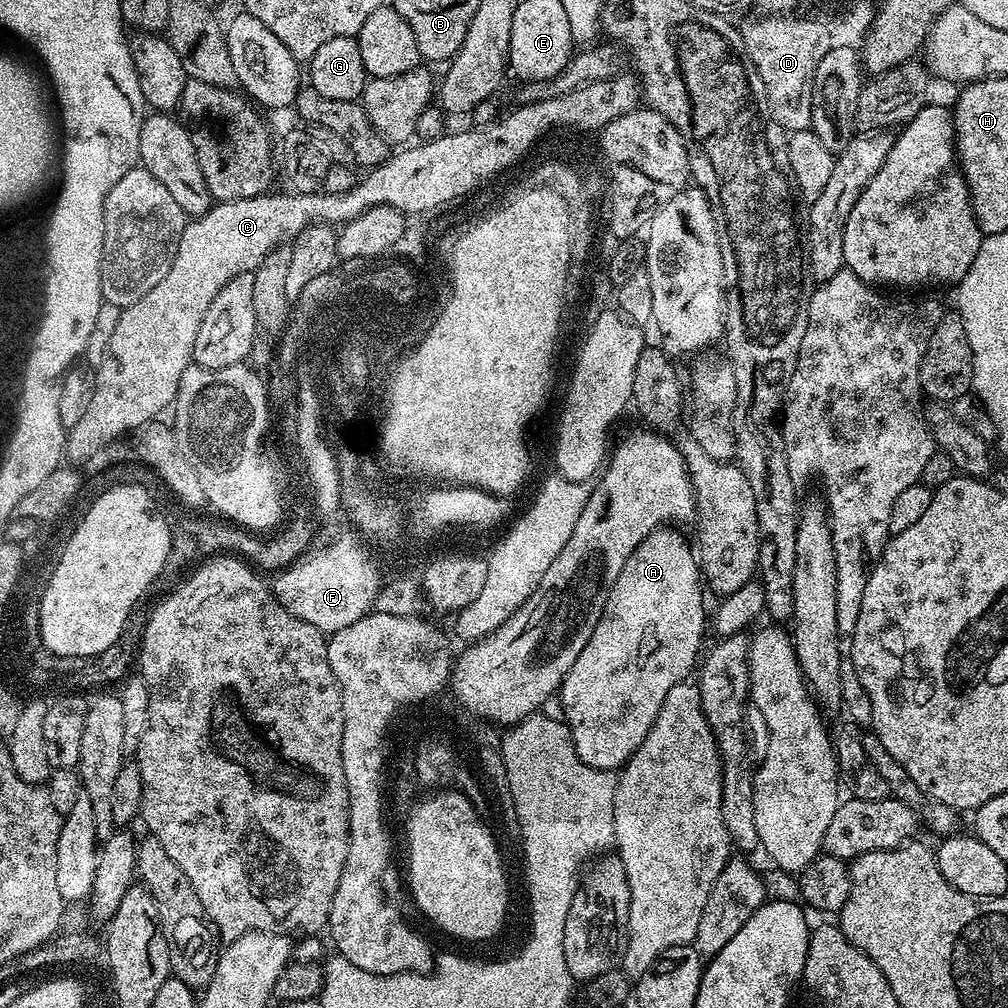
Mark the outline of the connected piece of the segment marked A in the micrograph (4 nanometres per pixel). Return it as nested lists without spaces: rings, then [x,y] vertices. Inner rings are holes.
[[[672,526],[658,528],[630,554],[626,566],[622,566],[622,574],[618,574],[618,582],[610,590],[610,598],[606,598],[602,618],[594,626],[590,642],[582,646],[582,654],[578,654],[574,666],[570,666],[570,674],[560,684],[558,701],[572,733],[572,744],[578,758],[592,768],[623,769],[638,746],[642,746],[646,734],[650,734],[654,718],[658,718],[658,710],[666,702],[666,694],[676,684],[685,683],[697,667],[702,652],[700,643],[704,640],[705,589],[697,553],[680,532],[683,531]]]

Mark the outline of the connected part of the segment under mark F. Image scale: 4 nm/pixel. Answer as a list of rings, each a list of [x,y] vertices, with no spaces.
[[[340,536],[333,544],[328,542],[309,551],[278,574],[276,593],[280,605],[294,618],[302,618],[302,622],[325,634],[354,626],[358,618],[367,616],[373,611],[382,587],[380,572],[372,561],[373,553],[352,536]]]

